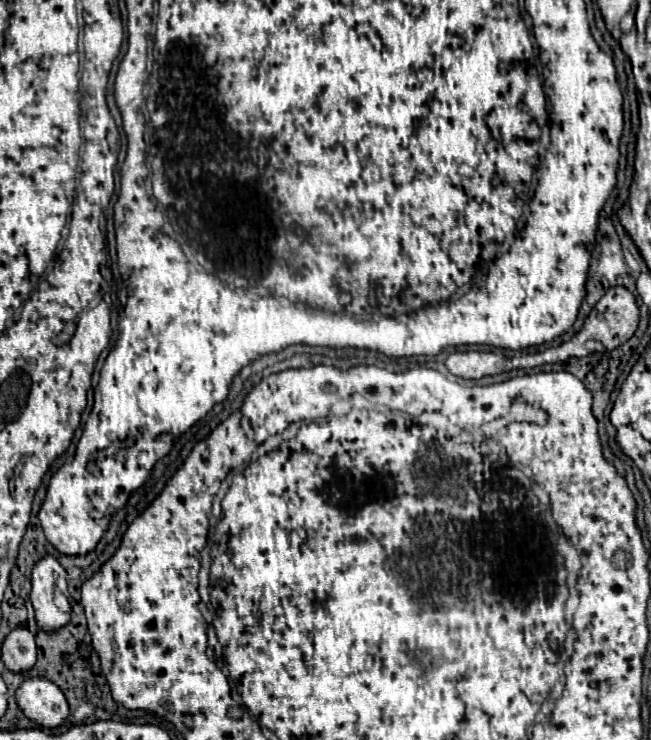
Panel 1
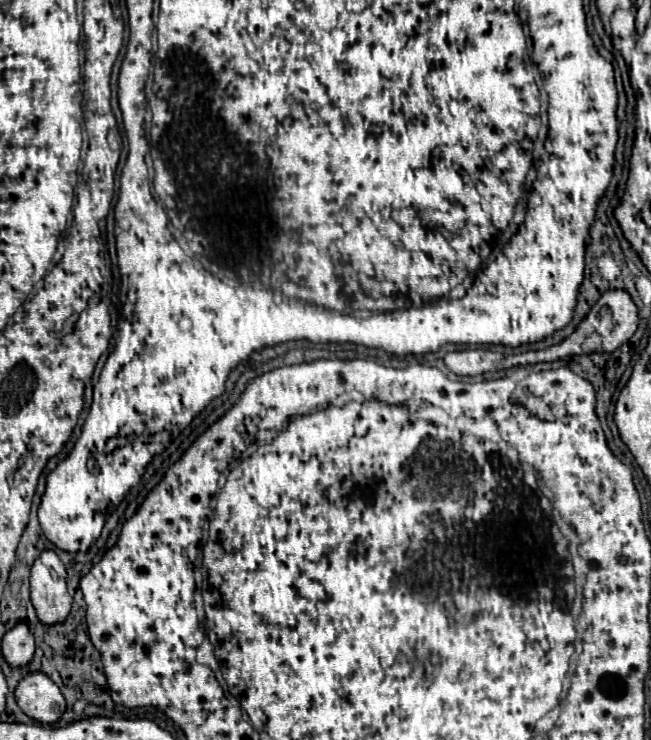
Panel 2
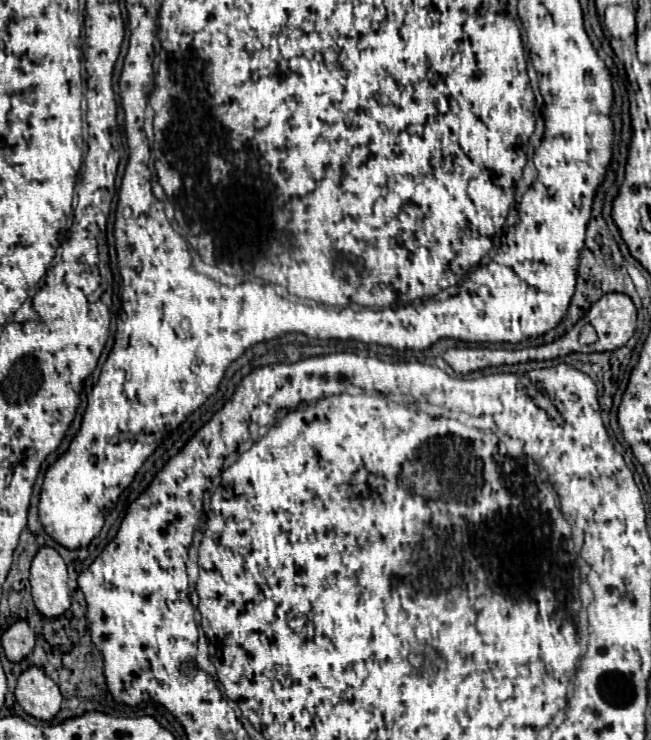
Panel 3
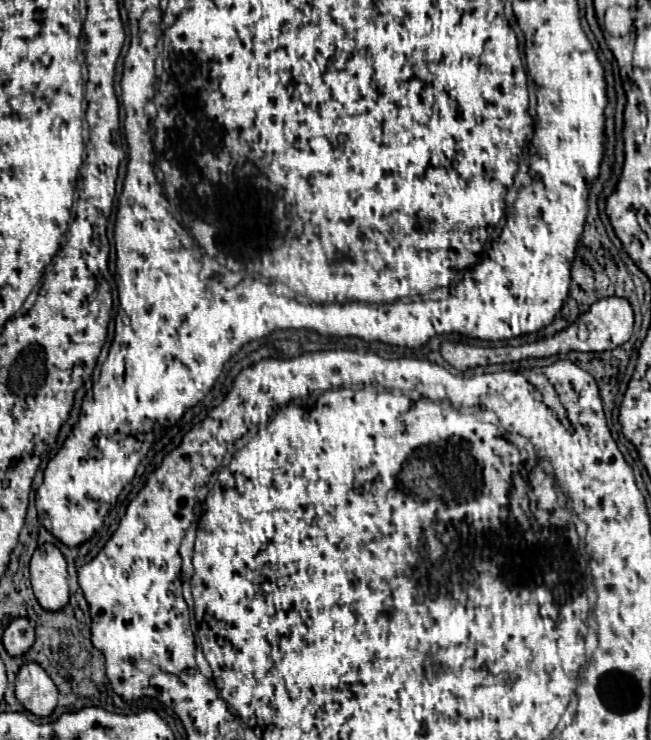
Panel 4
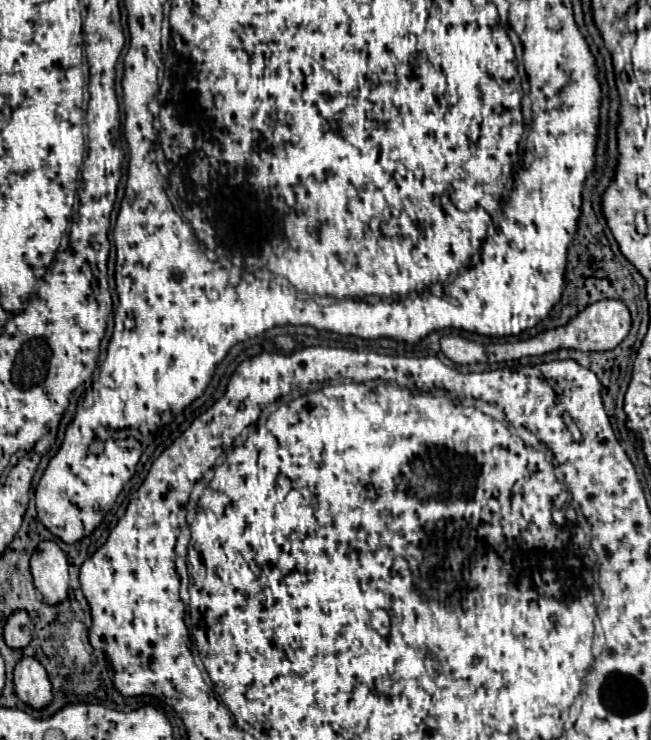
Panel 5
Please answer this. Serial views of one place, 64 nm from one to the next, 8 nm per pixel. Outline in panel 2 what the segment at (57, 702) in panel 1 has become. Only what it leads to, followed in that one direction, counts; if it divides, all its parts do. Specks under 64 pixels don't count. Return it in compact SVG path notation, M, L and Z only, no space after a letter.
M40 672L24 676L14 694L22 712L40 724L56 724L66 710L60 688Z

